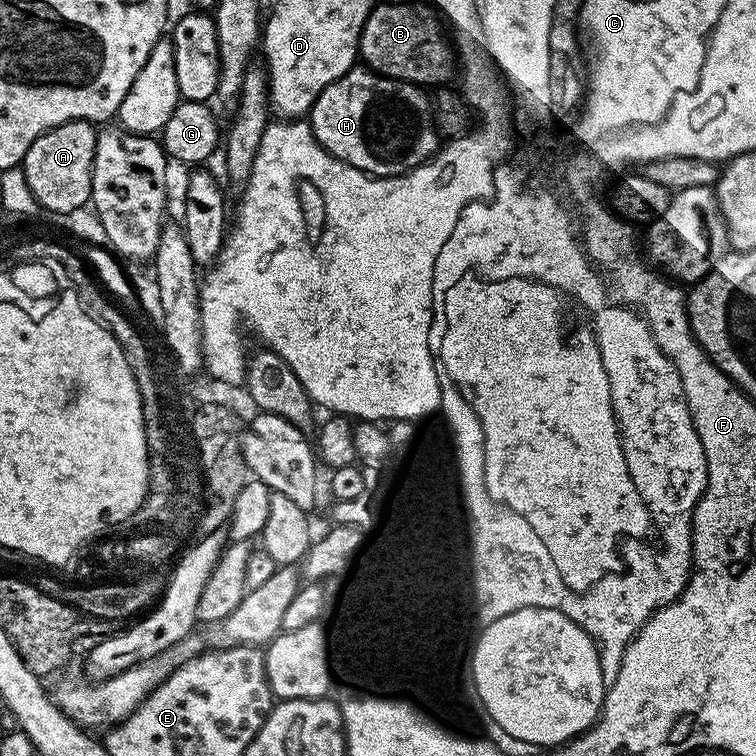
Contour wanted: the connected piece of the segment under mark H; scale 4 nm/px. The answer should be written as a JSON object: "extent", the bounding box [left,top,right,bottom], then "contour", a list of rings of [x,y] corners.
{"extent":[310,66,442,178],"contour":[[[354,66],[349,72],[342,74],[342,78],[330,82],[330,86],[326,86],[326,90],[322,90],[322,94],[318,94],[318,98],[312,104],[310,123],[312,132],[316,135],[317,145],[319,145],[323,151],[325,148],[325,150],[332,155],[329,157],[331,157],[333,161],[354,166],[360,172],[368,173],[369,176],[377,178],[395,178],[411,173],[413,170],[419,169],[421,166],[429,163],[429,161],[437,155],[438,151],[436,151],[436,147],[442,144],[442,139],[436,130],[436,124],[433,120],[433,101],[430,99],[429,93],[426,94],[424,92],[427,91],[419,84],[411,84],[405,80],[391,80],[389,76],[380,76],[367,66]]]}

